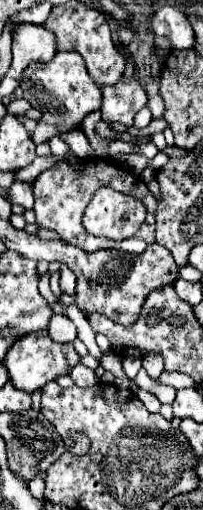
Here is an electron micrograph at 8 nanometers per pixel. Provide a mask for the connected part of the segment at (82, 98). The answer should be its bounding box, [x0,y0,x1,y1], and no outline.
[20,51,102,143]

